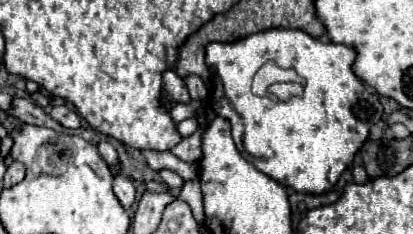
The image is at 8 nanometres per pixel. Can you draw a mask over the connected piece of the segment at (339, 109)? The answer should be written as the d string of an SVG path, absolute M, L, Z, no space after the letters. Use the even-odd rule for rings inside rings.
M270 28L258 34L250 34L244 40L240 38L236 42L210 42L206 44L204 50L206 50L206 64L214 74L220 76L224 86L226 104L220 104L216 114L230 122L232 136L239 152L260 172L278 180L282 186L294 188L296 192L310 192L310 194L328 192L330 186L336 184L338 176L350 166L356 152L362 148L364 140L368 138L370 126L382 118L382 104L378 96L374 92L368 92L352 72L352 62L356 58L356 52L348 46L320 42L302 30ZM278 56L300 58L300 76L306 78L302 98L274 102L274 100L264 100L260 96L254 96L250 92L250 84L258 68L266 64L270 58L278 58Z

